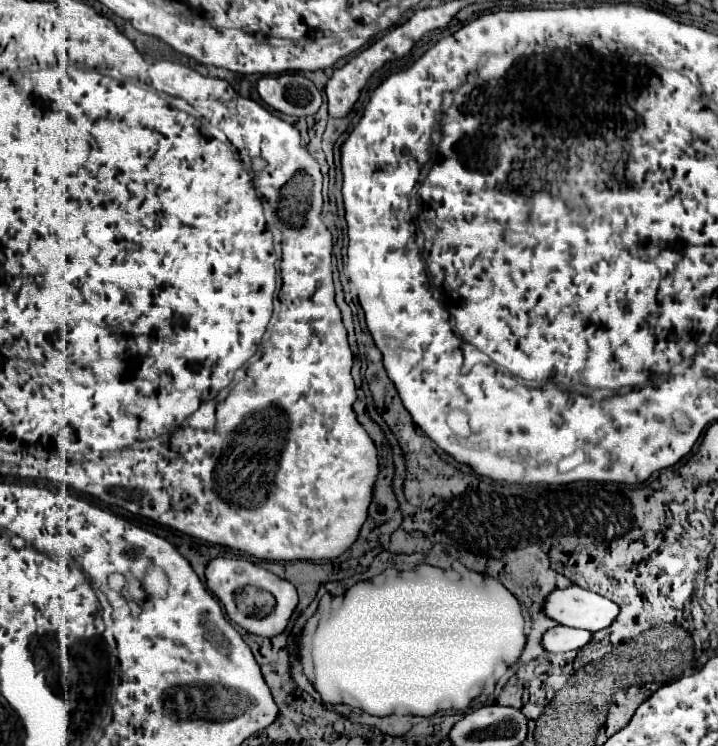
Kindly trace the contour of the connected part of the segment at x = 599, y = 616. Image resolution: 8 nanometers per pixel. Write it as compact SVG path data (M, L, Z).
M577 585L557 589L545 601L545 613L551 619L567 627L587 631L607 629L617 619L619 611L619 605L611 599L593 591L585 591Z

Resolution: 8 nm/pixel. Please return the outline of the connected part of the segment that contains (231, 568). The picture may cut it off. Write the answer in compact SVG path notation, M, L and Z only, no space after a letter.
M225 557L213 559L207 565L205 577L207 587L223 603L229 621L261 637L275 637L287 629L289 619L297 607L297 591L289 581L279 579L277 575L255 565L249 559L225 559Z

